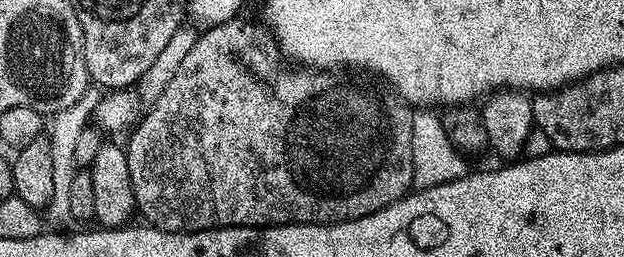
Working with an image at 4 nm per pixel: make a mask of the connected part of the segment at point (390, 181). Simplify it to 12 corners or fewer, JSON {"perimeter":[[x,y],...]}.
{"perimeter":[[203,29],[124,142],[156,230],[335,226],[414,184],[389,85]]}

